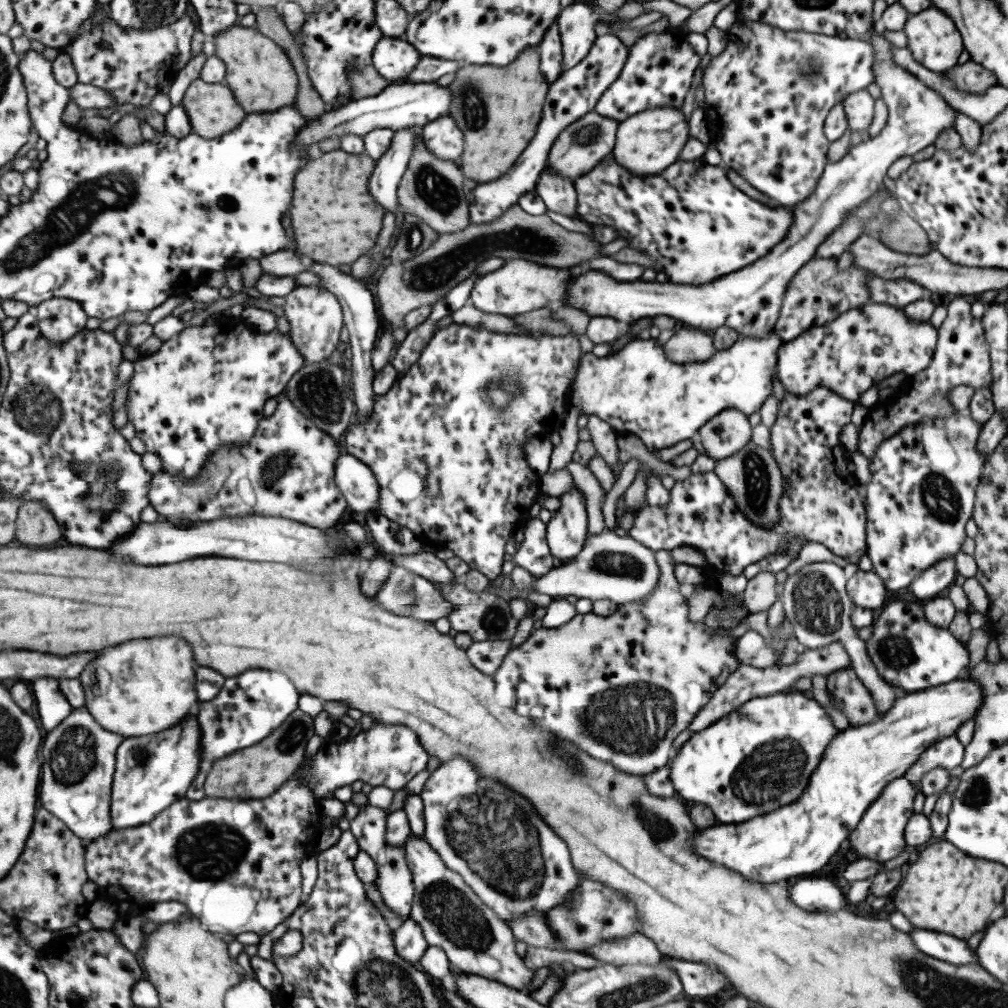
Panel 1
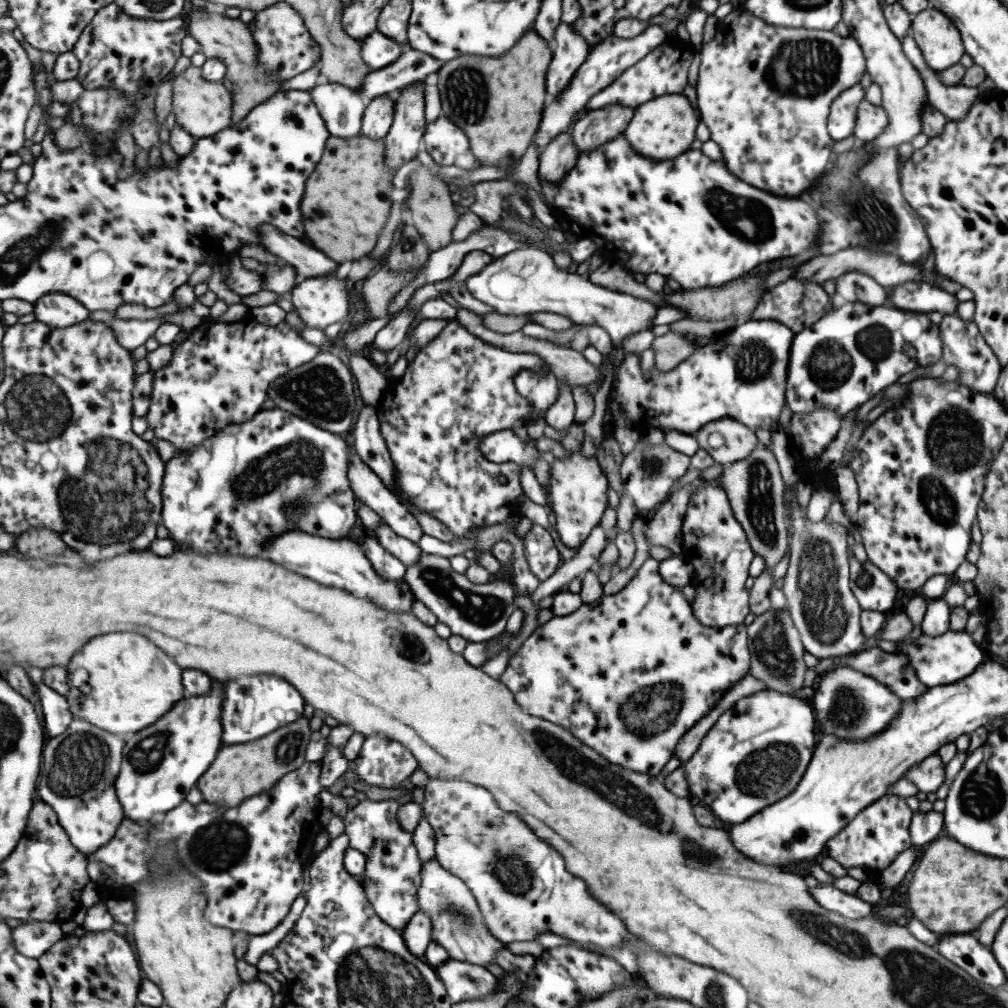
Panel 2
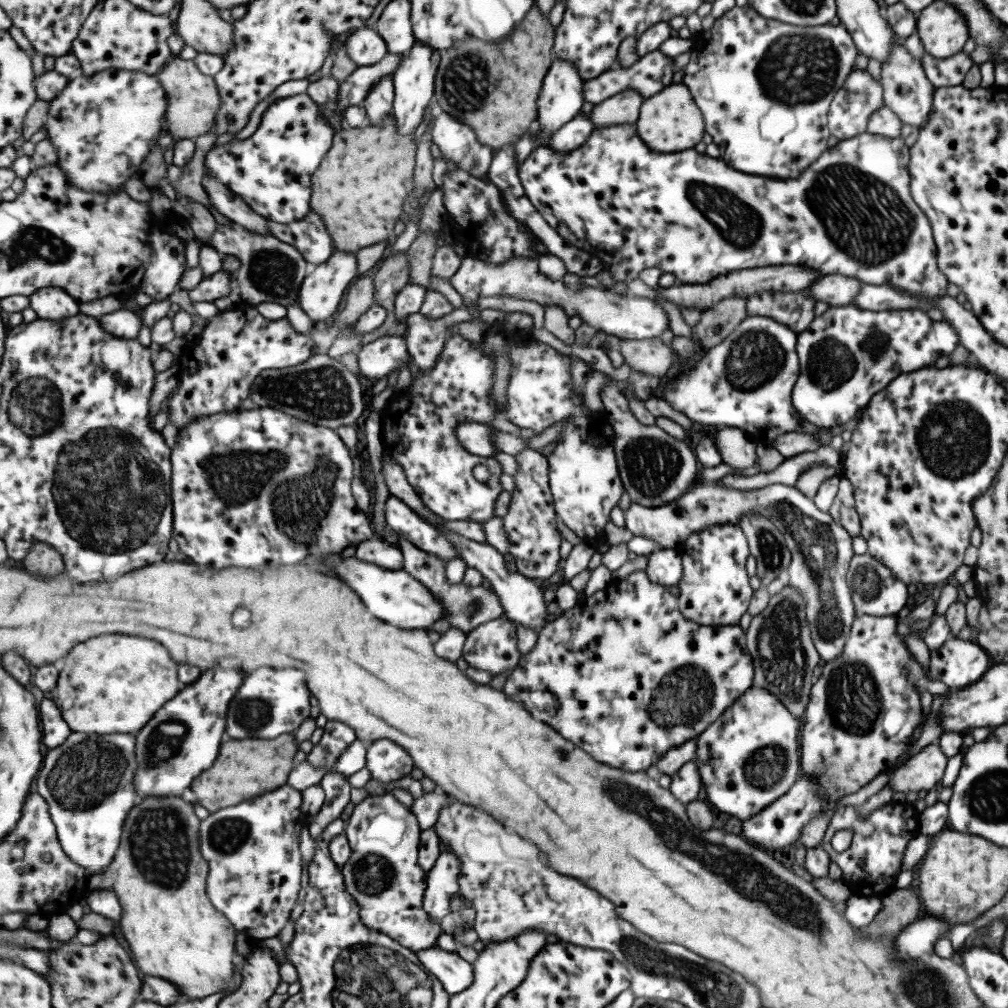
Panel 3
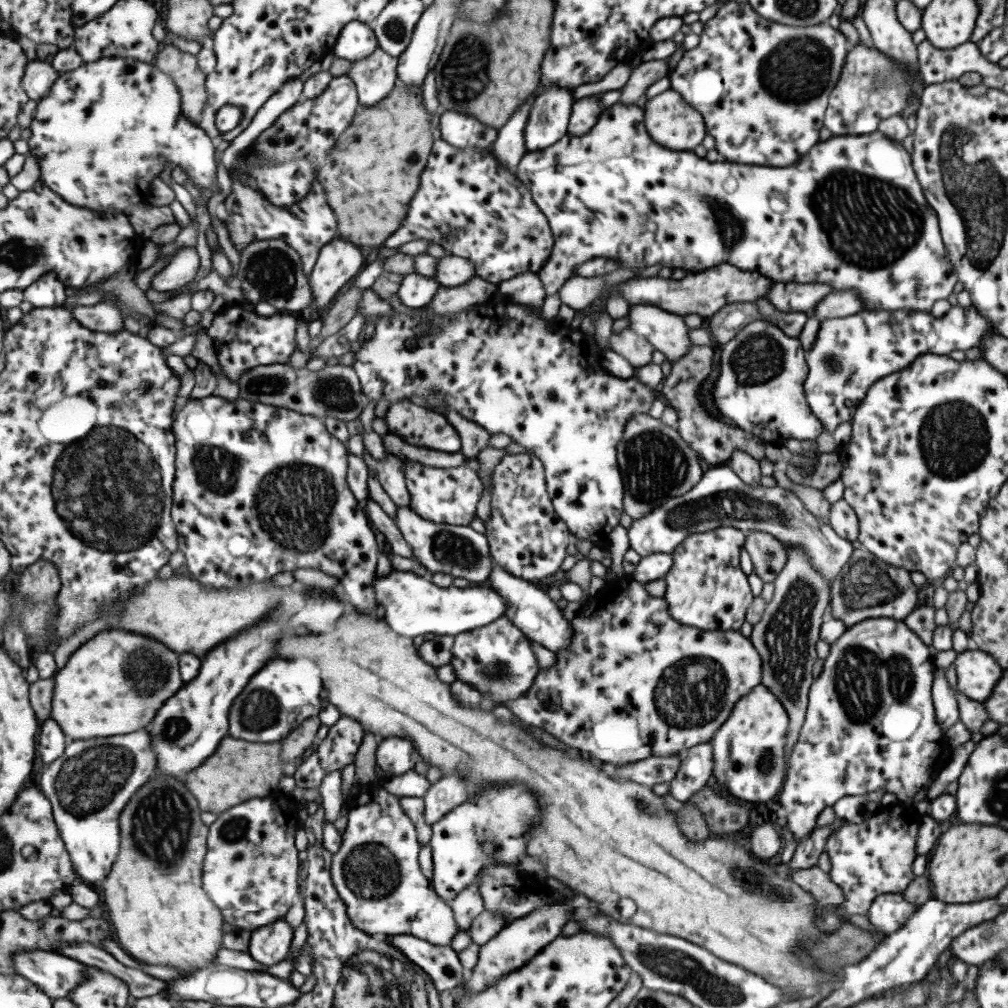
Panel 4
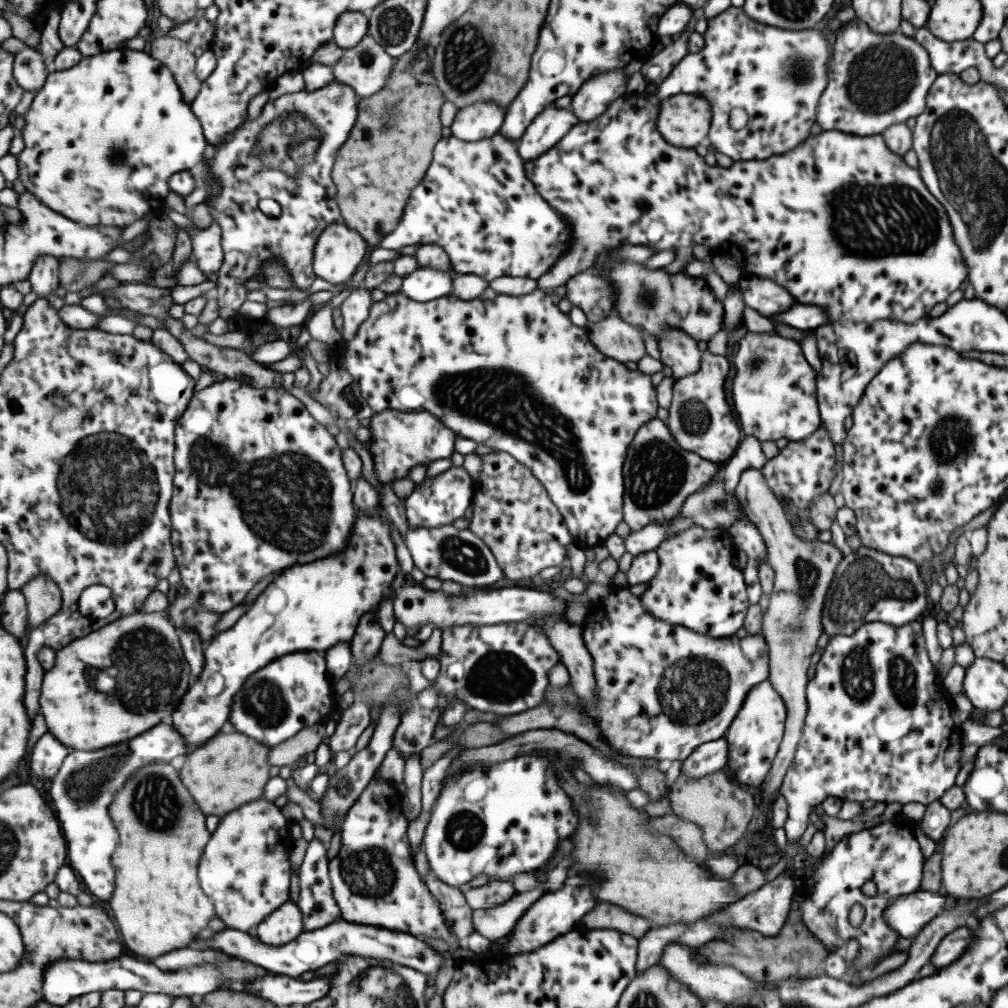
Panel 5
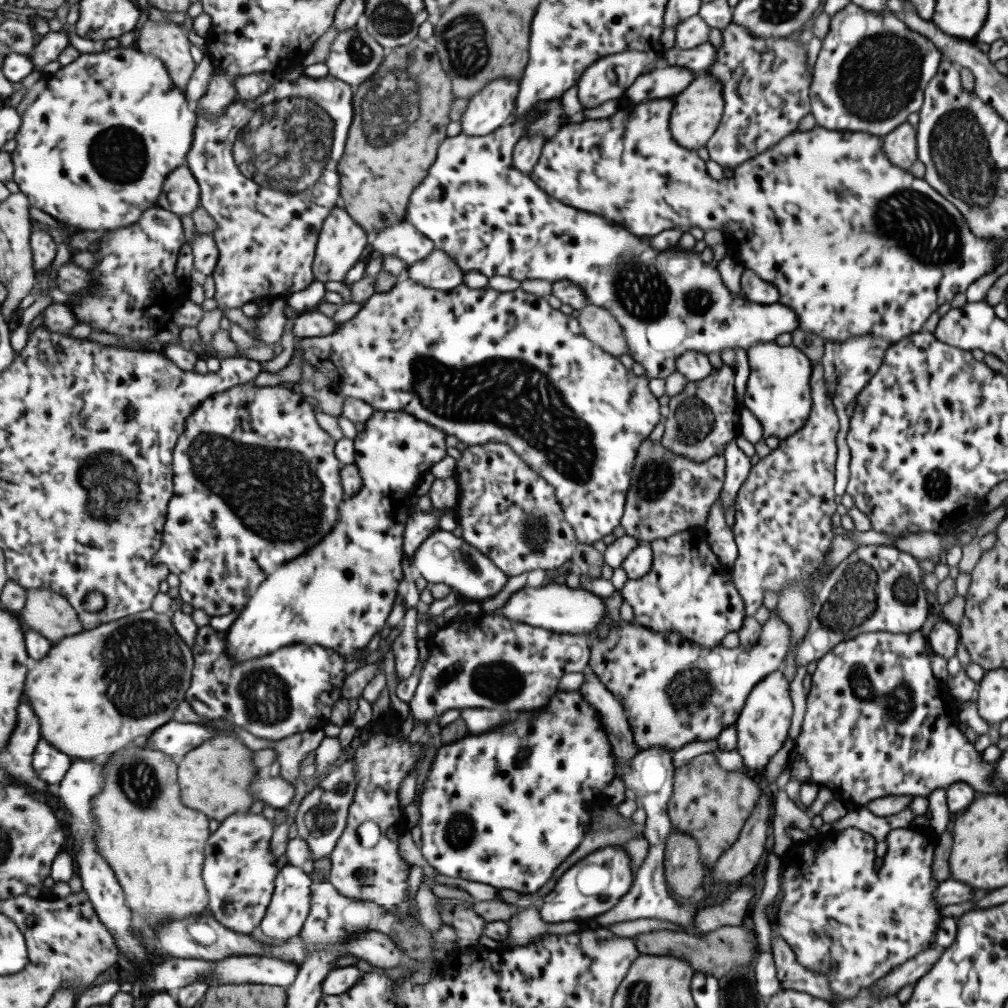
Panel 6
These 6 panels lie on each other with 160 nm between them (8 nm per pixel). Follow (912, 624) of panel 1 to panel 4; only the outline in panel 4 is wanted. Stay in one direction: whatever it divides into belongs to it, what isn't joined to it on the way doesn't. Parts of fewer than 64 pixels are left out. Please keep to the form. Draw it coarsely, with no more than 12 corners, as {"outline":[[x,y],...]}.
{"outline":[[970,647],[953,664],[958,692],[980,703],[990,698],[1002,668]]}

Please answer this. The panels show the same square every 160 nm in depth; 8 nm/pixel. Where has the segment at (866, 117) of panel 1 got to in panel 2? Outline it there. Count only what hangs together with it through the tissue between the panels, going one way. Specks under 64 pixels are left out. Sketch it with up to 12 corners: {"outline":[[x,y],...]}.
{"outline":[[857,104],[852,135],[877,138],[888,118],[881,105]]}

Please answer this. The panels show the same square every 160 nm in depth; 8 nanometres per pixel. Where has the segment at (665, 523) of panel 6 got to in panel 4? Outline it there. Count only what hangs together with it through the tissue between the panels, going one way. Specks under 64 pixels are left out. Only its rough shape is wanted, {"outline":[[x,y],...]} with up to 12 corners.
{"outline":[[646,413],[616,446],[622,512],[641,518],[704,473],[679,433]]}

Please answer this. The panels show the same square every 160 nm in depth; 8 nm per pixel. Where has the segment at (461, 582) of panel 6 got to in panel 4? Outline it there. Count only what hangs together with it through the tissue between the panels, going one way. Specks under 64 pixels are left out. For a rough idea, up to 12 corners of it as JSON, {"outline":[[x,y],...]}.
{"outline":[[409,506],[395,520],[429,575],[488,584],[486,533],[437,524]]}

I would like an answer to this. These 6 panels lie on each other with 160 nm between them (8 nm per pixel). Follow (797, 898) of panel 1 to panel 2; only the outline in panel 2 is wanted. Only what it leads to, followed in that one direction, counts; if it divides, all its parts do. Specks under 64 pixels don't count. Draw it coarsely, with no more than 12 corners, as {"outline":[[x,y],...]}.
{"outline":[[805,876],[809,896],[845,918],[869,917],[871,903]]}

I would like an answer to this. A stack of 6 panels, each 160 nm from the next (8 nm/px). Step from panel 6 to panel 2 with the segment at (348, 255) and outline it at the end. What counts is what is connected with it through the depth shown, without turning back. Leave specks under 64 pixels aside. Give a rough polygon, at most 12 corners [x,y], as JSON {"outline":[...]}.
{"outline":[[327,274],[295,286],[290,300],[306,326],[347,316],[347,278]]}

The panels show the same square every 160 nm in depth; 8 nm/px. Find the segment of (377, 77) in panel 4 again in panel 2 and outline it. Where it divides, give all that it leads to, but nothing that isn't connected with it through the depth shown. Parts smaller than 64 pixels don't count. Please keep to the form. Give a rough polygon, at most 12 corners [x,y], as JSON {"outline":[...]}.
{"outline":[[392,95],[368,100],[362,132],[385,139],[394,123]]}

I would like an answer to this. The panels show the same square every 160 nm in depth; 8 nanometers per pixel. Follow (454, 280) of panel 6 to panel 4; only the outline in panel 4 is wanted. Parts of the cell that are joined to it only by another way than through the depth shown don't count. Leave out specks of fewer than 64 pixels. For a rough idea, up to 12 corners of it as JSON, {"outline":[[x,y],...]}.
{"outline":[[405,275],[401,304],[421,310],[439,293],[435,278]]}

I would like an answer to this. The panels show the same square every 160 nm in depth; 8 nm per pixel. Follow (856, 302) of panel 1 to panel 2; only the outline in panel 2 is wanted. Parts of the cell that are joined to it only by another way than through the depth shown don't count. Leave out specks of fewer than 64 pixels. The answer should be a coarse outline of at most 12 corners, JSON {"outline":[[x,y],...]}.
{"outline":[[789,277],[768,289],[752,320],[791,332],[833,310],[822,285]]}

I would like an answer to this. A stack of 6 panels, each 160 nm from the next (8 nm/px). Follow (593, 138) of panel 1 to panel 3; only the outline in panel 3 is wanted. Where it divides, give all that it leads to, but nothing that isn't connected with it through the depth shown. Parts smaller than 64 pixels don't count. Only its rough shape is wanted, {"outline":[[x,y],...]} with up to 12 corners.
{"outline":[[621,91],[596,104],[595,129],[634,123],[642,99]]}

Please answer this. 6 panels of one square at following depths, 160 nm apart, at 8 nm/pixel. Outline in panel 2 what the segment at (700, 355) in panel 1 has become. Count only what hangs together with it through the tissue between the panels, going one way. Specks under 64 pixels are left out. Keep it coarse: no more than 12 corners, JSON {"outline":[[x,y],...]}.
{"outline":[[667,331],[651,340],[654,368],[667,371],[697,350],[691,338]]}

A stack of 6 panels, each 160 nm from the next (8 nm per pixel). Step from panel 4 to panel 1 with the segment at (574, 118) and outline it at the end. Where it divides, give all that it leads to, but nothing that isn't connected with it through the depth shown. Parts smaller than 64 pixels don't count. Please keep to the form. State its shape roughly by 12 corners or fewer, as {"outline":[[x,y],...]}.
{"outline":[[544,169],[536,188],[541,208],[576,217],[573,183]]}

